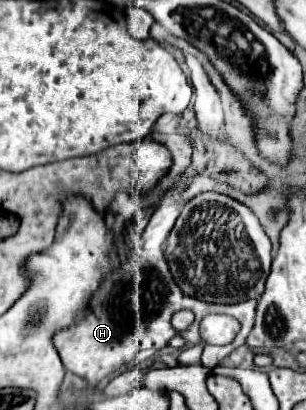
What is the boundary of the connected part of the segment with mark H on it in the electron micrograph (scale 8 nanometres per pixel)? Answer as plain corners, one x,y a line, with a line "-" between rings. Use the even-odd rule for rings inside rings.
184,177
176,189
172,189
164,195
164,199
160,201
160,207
150,217
146,231
132,245
132,249
134,249
132,255
102,281
98,293
94,295
92,303
90,303
86,317
82,321
78,321
74,327
70,327
66,331
58,331
54,335
54,345
60,353
60,359
66,367
66,371
72,371
72,373
84,377
90,383
88,389
94,389
108,373
130,363
134,359
134,355
138,353
138,349
162,349
176,335
182,335
186,345
198,345
200,343
198,325
204,315
210,313
231,315
242,325
240,333
234,337
232,343
204,345
202,363
208,369
214,369
236,347
244,345
248,333
254,327
257,299
236,304
202,303
198,299
190,299
190,297
182,295
182,291
178,291
178,285
174,283
174,279
170,275
168,263
164,259
164,245
166,245
164,241
166,241
166,235
170,233
170,229
174,227
176,217
180,215
180,207
184,203
180,193
190,183
192,183
192,177
-
150,289
156,289
156,291
150,291
-
181,309
190,309
196,315
196,319
186,331
178,333
171,325
171,318
174,312
-
140,321
144,321
144,323
140,323

